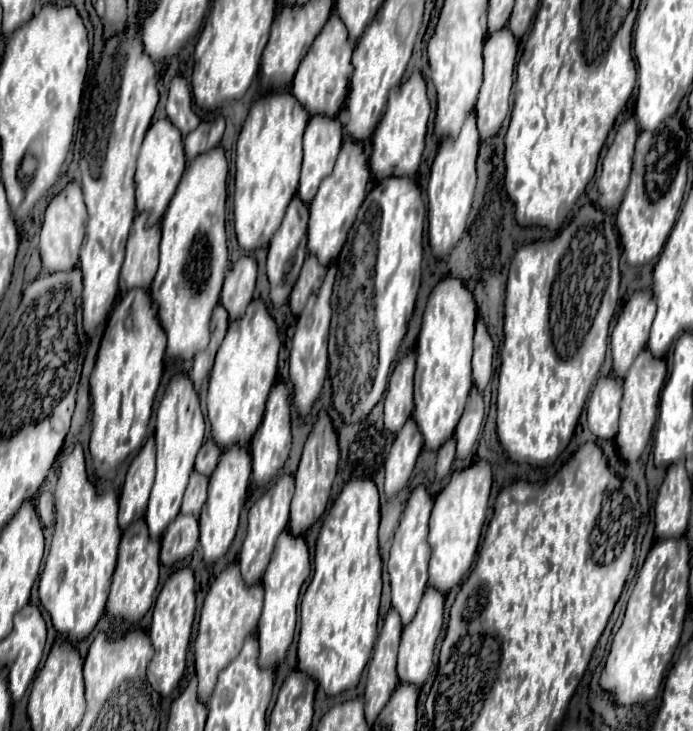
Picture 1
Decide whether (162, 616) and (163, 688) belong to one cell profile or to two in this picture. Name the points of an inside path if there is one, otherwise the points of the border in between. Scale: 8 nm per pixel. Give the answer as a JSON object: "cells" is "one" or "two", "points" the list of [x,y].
{"cells":"one","points":[[169,631],[171,655],[165,685]]}

